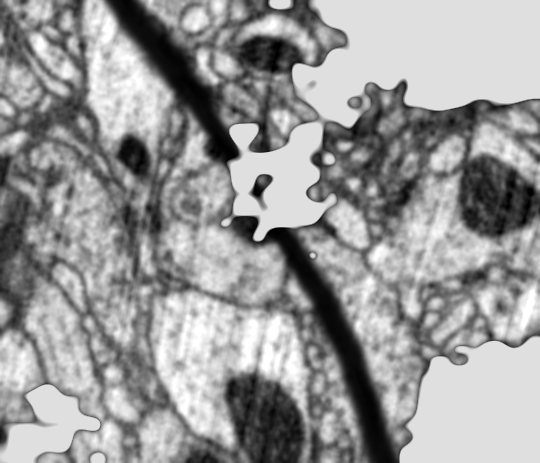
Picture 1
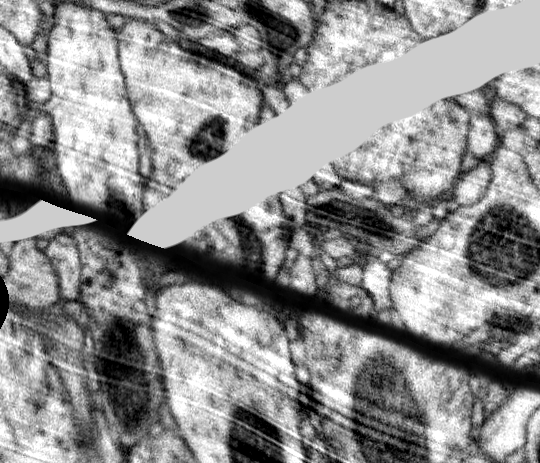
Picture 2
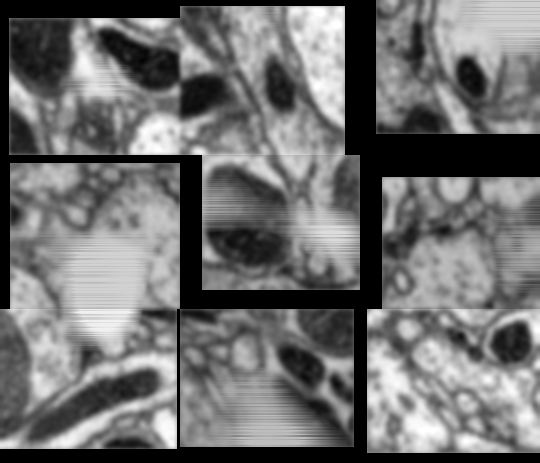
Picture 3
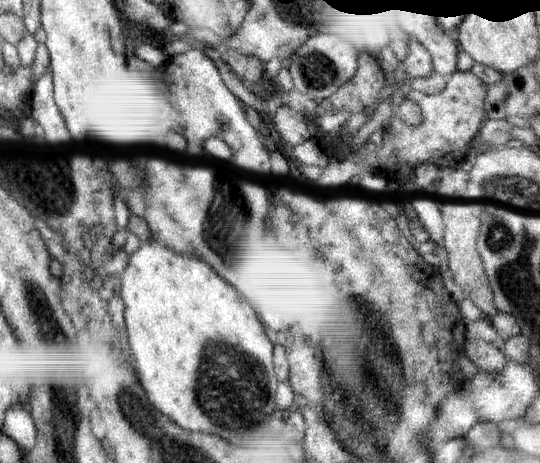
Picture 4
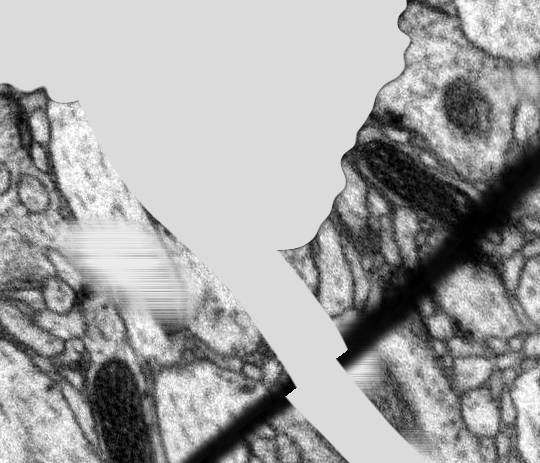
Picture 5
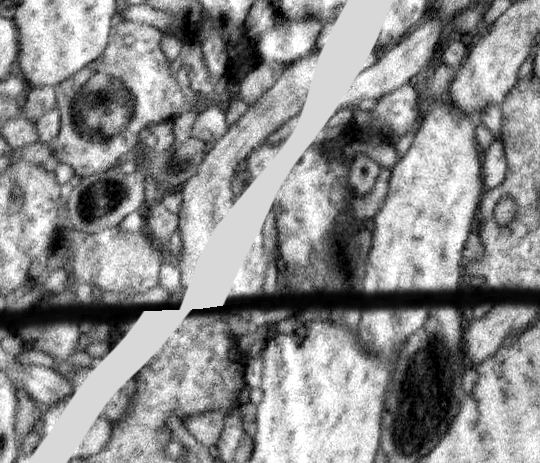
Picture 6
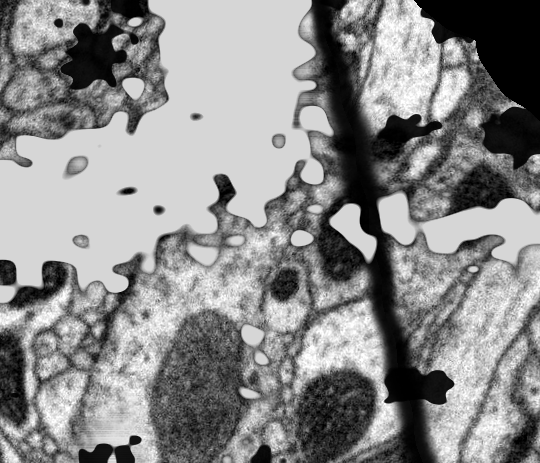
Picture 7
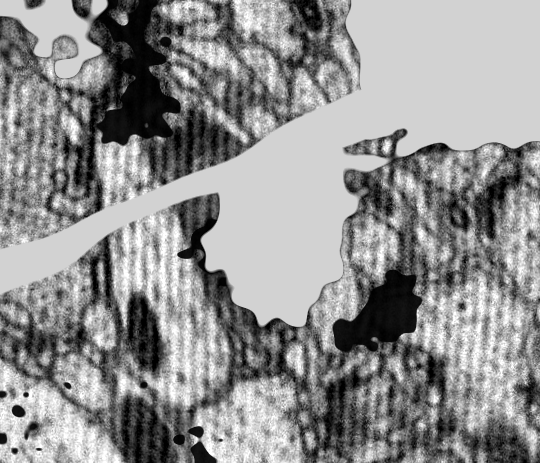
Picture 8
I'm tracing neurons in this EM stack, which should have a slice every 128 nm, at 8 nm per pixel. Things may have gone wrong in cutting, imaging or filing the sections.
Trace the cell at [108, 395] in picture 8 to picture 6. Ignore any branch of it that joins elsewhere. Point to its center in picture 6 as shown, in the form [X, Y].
[481, 339]

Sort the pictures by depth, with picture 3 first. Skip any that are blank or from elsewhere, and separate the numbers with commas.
3, 4, 7, 1, 2, 5, 6, 8

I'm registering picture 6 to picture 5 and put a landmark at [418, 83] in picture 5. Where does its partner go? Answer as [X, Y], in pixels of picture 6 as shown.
[147, 93]

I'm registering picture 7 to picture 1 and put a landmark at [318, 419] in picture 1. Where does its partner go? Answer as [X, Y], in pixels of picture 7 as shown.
[280, 429]

